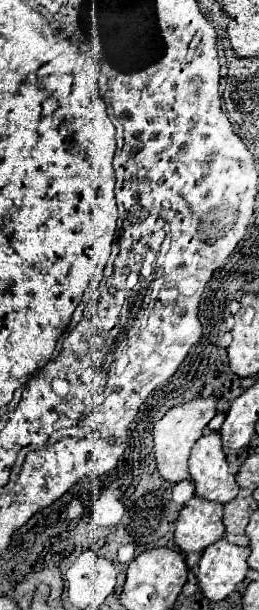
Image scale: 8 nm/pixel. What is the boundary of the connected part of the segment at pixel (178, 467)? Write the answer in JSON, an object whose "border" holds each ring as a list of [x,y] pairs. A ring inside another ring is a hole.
{"border":[[[196,398],[190,400],[186,404],[180,404],[176,408],[172,408],[160,422],[156,422],[154,426],[154,458],[156,458],[156,470],[158,474],[166,480],[166,482],[180,482],[184,478],[188,478],[188,458],[190,458],[190,448],[194,446],[194,442],[204,434],[206,426],[208,426],[208,418],[216,414],[216,398]]]}

